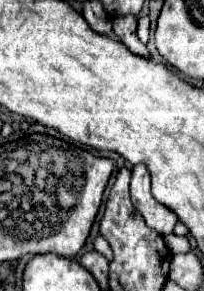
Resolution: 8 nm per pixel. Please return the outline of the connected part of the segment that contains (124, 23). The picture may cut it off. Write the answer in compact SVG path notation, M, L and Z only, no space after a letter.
M121 16L121 18L115 18L115 20L113 20L113 32L115 32L115 36L117 36L131 52L135 52L135 54L139 54L139 56L143 56L143 58L151 58L147 46L137 40L135 30L137 30L137 18L135 18L135 16Z

